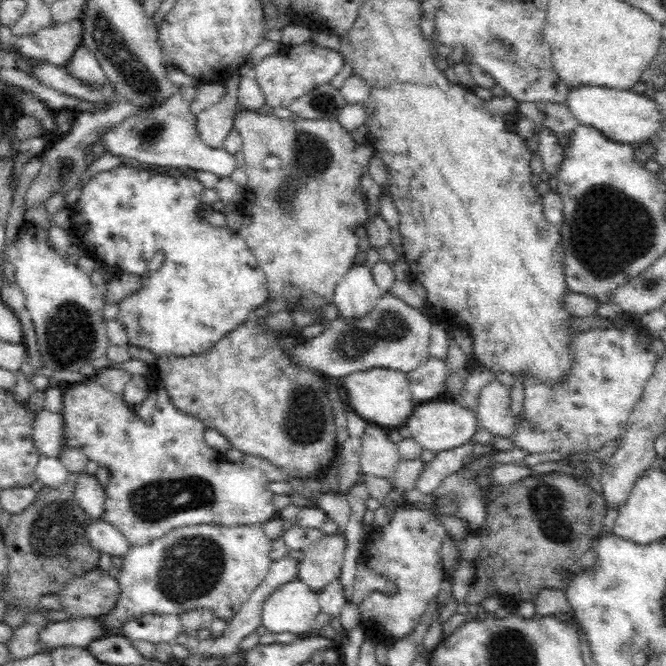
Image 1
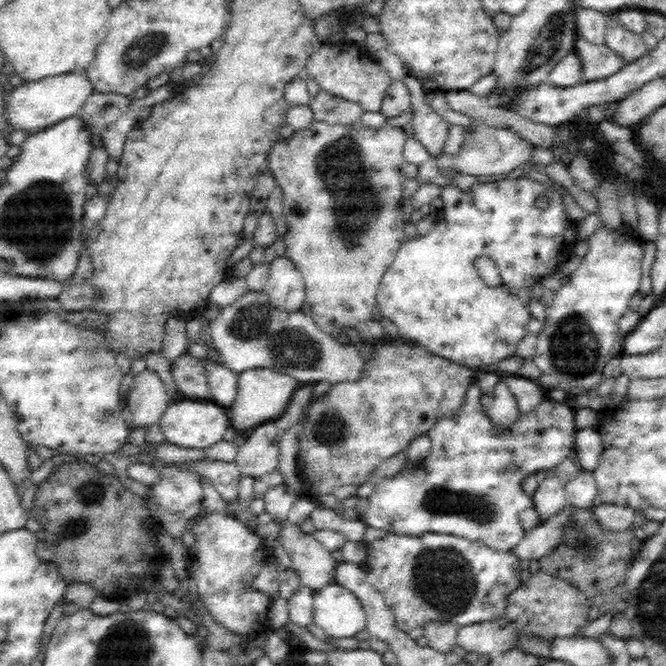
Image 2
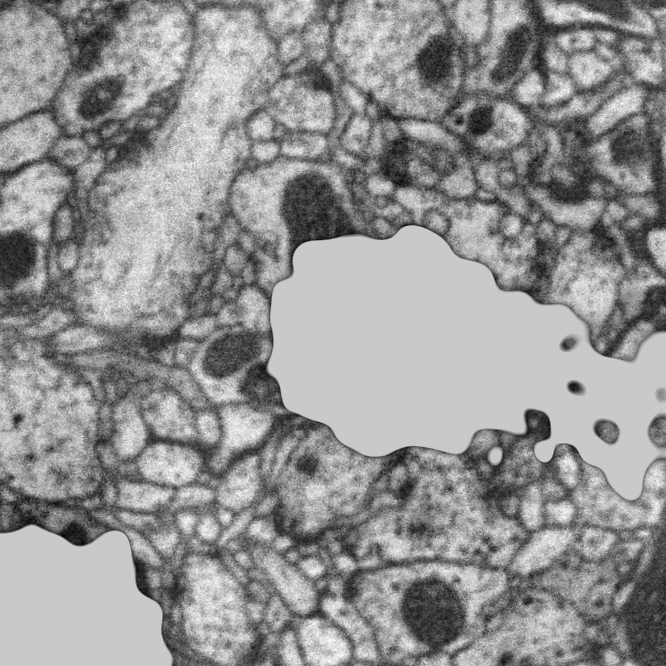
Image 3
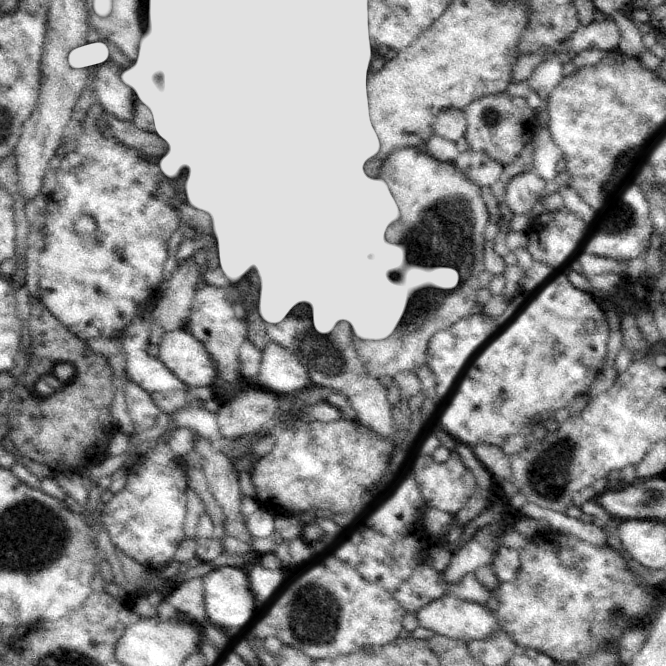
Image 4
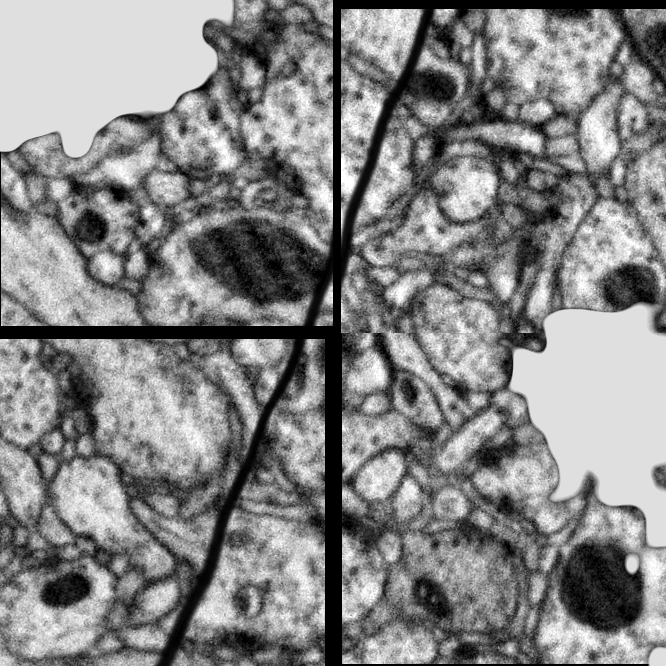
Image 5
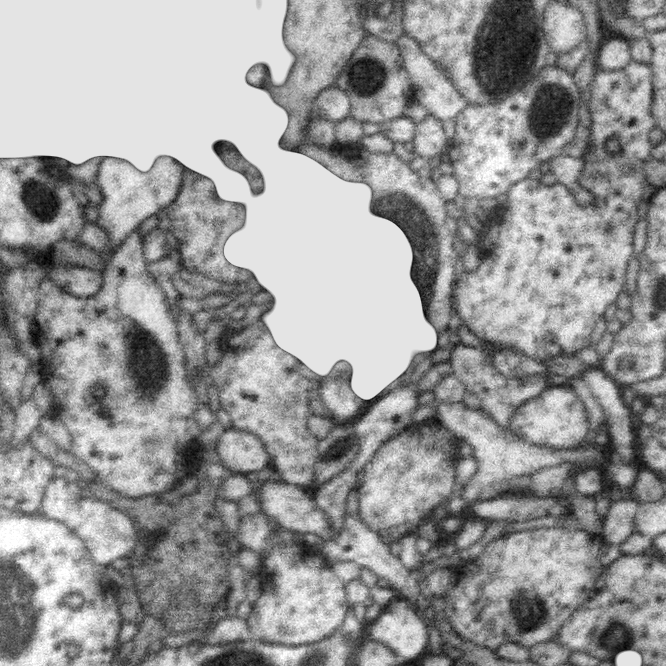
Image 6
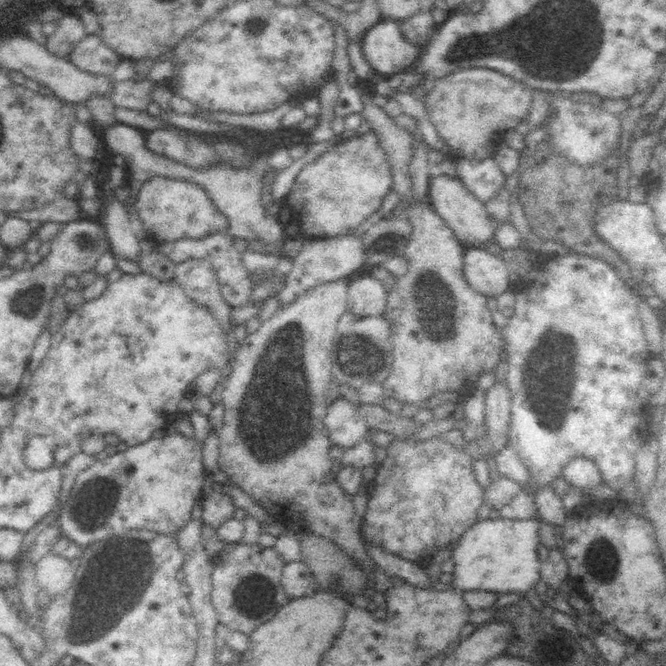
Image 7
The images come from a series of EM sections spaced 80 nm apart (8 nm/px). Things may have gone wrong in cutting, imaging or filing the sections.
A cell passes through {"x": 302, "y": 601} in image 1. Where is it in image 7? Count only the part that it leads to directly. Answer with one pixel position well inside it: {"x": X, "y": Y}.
{"x": 388, "y": 53}

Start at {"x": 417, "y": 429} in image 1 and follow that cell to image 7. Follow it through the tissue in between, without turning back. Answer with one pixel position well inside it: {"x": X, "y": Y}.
{"x": 486, "y": 271}

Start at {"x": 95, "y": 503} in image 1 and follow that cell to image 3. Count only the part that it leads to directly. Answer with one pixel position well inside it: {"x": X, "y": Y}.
{"x": 531, "y": 514}

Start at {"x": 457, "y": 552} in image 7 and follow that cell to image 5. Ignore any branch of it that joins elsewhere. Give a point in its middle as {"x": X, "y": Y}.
{"x": 87, "y": 494}

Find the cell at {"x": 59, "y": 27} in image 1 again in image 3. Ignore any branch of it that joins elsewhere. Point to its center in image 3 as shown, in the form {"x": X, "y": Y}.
{"x": 560, "y": 87}

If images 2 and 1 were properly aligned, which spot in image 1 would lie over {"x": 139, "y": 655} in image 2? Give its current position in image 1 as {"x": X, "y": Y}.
{"x": 491, "y": 659}

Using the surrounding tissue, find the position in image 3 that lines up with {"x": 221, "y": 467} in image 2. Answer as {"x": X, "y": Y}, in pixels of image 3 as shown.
{"x": 203, "y": 504}

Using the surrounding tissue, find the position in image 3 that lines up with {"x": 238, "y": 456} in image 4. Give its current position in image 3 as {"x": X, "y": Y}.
{"x": 256, "y": 520}

